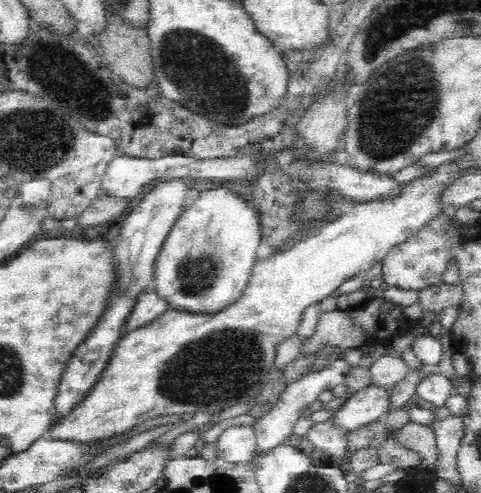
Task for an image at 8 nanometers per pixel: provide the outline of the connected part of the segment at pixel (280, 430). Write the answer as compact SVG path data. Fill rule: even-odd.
M341 358L334 360L332 364L328 364L328 366L322 368L322 370L304 375L302 378L298 378L296 382L292 382L292 384L288 385L288 388L286 388L282 394L282 398L280 398L280 401L277 402L274 408L272 408L266 416L255 422L257 454L292 441L292 430L294 430L294 426L296 426L296 422L300 420L302 414L304 414L304 410L312 406L316 400L318 401L320 394L324 391L332 391L335 386L344 384L346 376L350 374L351 368L352 366Z

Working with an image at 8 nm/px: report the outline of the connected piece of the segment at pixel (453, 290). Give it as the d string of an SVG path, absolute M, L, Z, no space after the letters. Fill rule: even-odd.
M440 282L417 291L418 306L426 312L440 312L449 306L458 306L461 299L461 284L453 285Z

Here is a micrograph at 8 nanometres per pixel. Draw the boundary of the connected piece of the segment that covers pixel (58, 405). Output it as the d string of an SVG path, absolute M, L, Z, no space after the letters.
M170 178L162 179L150 192L143 192L138 204L132 208L121 222L120 229L114 230L110 239L111 249L111 273L113 281L107 292L105 307L99 319L86 333L84 340L78 343L70 356L62 380L58 384L58 394L54 398L55 414L50 421L46 436L50 430L57 426L58 422L66 419L75 412L78 407L94 391L100 383L101 375L106 371L116 344L120 342L126 333L126 320L132 314L134 304L138 302L140 295L153 287L154 260L161 251L162 244L166 240L176 219L182 214L182 206L188 198L188 194L196 188L195 178Z

